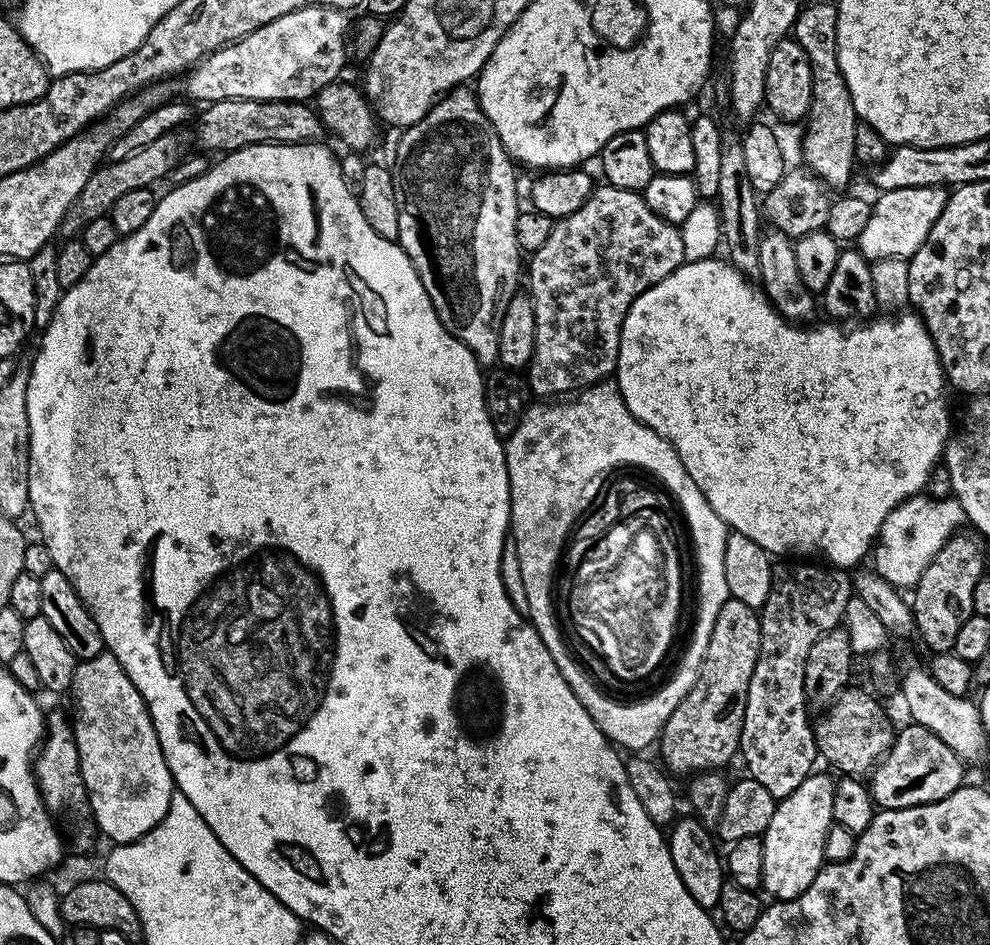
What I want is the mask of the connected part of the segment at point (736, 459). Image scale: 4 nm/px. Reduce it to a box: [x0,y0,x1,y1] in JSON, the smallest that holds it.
[614,258,950,570]

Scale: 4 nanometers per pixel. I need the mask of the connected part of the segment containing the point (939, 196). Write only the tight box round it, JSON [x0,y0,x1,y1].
[858,186,948,260]

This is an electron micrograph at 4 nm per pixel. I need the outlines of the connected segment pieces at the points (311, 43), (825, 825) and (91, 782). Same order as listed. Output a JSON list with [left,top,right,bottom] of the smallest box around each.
[[183,6,350,102],[762,774,834,901],[70,650,174,845]]

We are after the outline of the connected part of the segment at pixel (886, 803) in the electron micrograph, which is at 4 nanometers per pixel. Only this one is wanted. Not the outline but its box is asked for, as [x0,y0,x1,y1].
[870,723,965,809]

